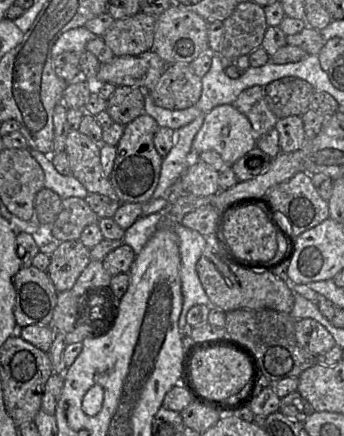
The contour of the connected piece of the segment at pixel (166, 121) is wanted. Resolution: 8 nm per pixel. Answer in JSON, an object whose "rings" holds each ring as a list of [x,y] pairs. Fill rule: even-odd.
{"rings":[[[144,90],[144,99],[144,113],[156,120],[159,127],[178,130],[195,120],[200,114],[205,114],[196,105],[181,110],[169,110],[159,107],[154,103],[147,90]]]}

